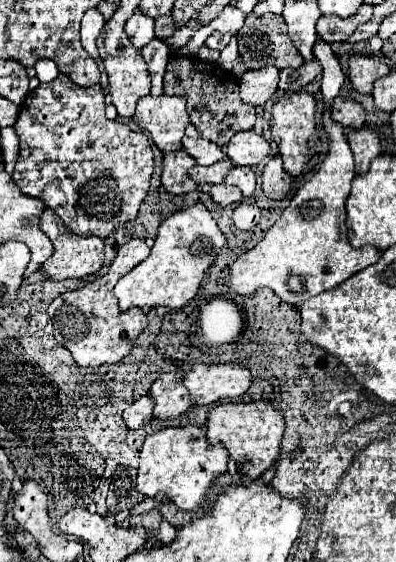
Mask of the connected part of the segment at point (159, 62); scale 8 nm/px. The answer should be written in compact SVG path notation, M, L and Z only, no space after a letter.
M154 37L142 51L144 61L148 63L148 73L152 77L152 95L162 95L162 79L164 79L164 71L166 71L166 63L170 59L170 47Z

